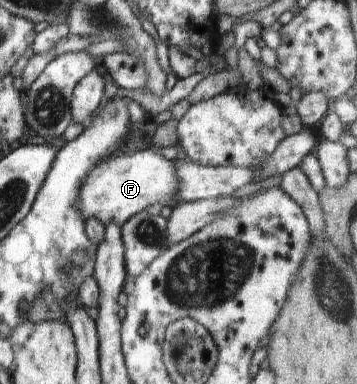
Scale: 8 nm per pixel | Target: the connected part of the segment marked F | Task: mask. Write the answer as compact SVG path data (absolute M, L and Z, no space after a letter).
M144 146L135 153L122 152L120 156L110 155L107 160L101 160L81 184L77 207L84 222L94 217L105 227L110 223L122 226L155 202L174 208L178 204L175 202L178 187L173 162Z

